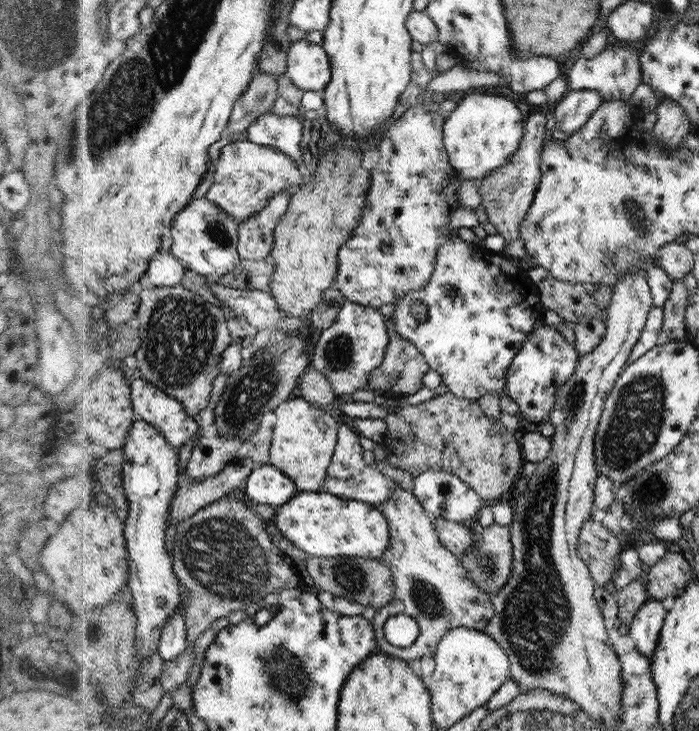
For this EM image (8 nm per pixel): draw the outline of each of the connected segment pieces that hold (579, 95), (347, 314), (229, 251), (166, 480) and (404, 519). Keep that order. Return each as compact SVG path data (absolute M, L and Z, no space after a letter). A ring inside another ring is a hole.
M583 89L566 92L559 101L554 110L555 127L571 135L589 121L590 116L604 102L604 98L600 96L600 92Z
M345 300L334 324L321 331L322 337L314 350L312 366L324 372L336 396L348 396L356 390L367 389L370 372L385 360L385 351L389 346L388 322L384 321L380 311Z
M208 198L193 200L176 220L172 229L174 244L173 254L188 266L188 268L204 277L221 278L232 273L242 264L239 250L241 223L230 212L222 210Z
M139 419L132 427L124 449L124 480L130 499L130 511L126 517L126 541L129 544L131 566L129 586L134 598L134 612L139 617L137 646L140 666L136 668L135 690L144 683L140 675L141 660L160 650L165 627L182 606L181 580L175 570L175 558L170 556L166 544L166 529L170 525L174 499L180 488L180 452L174 444L170 444L162 430Z
M396 483L392 497L388 497L380 509L385 513L390 526L390 546L381 557L392 570L397 592L386 607L377 610L372 620L379 652L400 660L420 660L426 655L434 656L437 645L452 628L466 626L484 631L496 615L492 596L474 586L468 570L462 566L457 555L442 544L433 518L426 512L421 501L416 499L412 491L404 490ZM398 614L410 616L419 627L417 641L408 648L393 646L386 641L384 635L383 629L388 618Z

